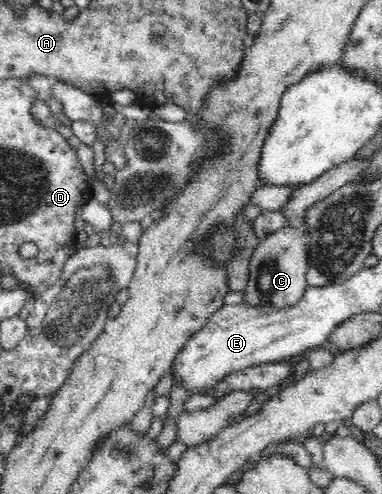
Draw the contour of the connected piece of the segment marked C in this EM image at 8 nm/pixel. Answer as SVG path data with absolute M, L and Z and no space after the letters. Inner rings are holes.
M307 222L300 228L288 226L272 233L263 240L252 253L248 270L248 284L244 286L244 303L254 307L272 305L276 309L294 306L308 288L306 273L309 269L308 240L310 239Z

